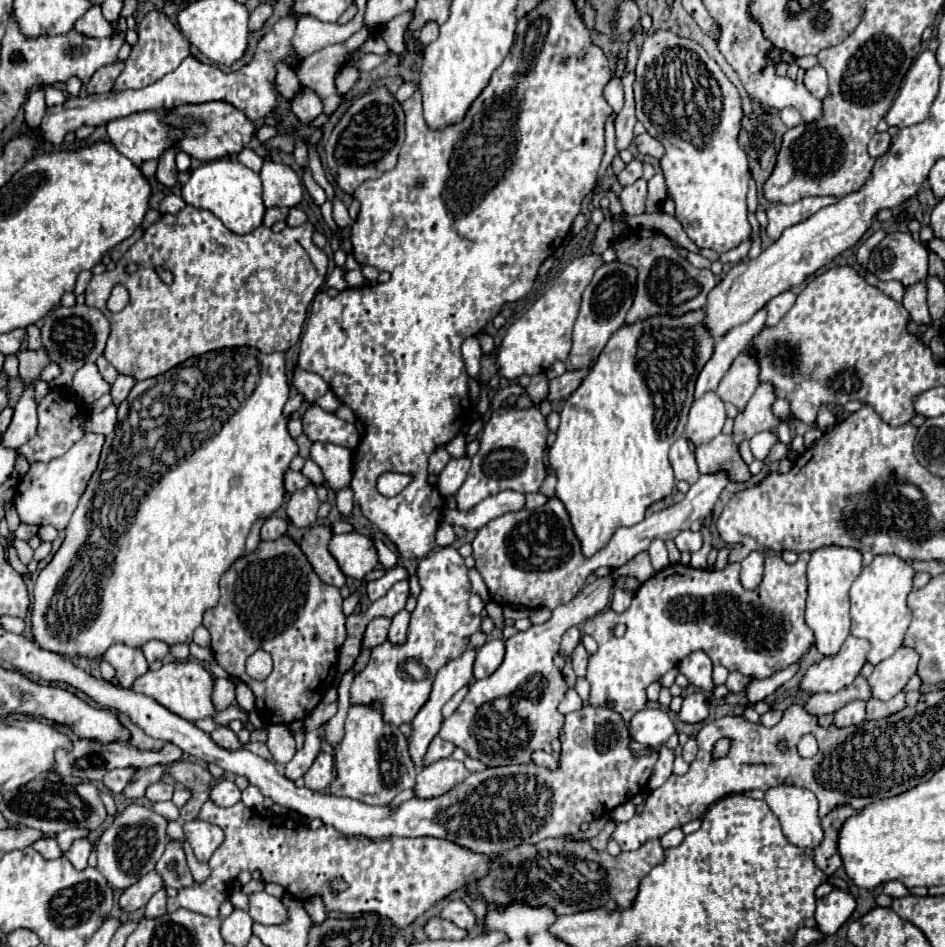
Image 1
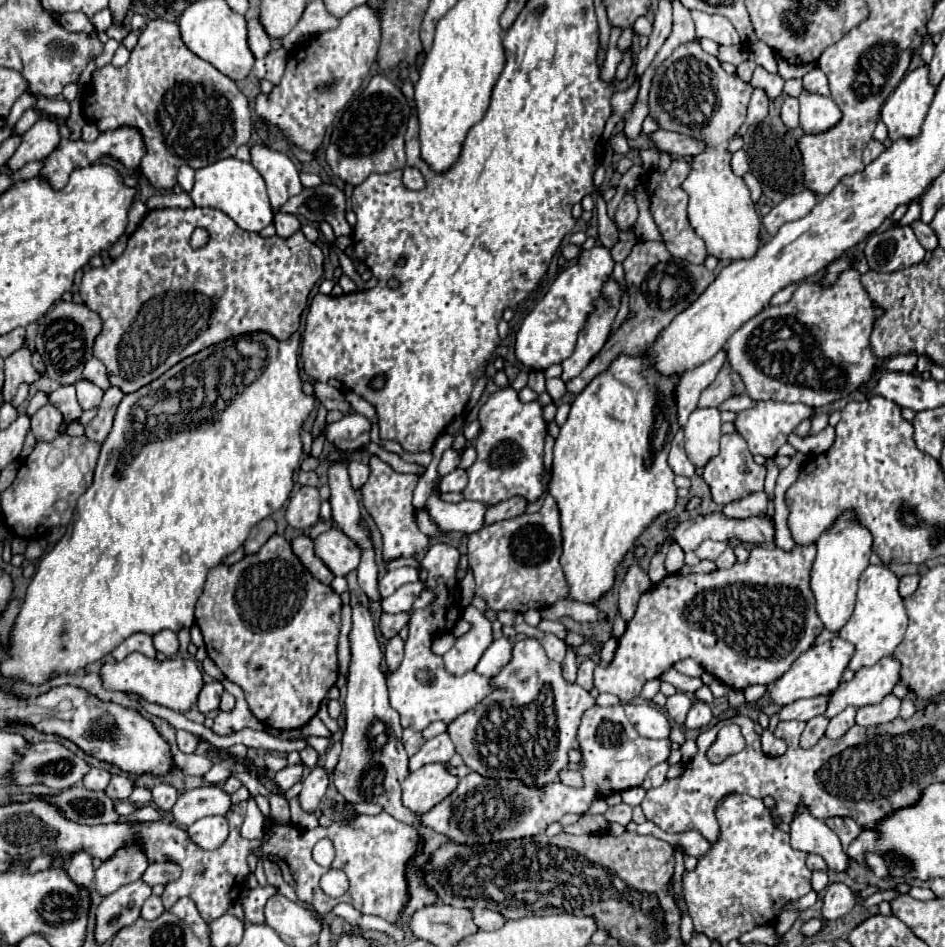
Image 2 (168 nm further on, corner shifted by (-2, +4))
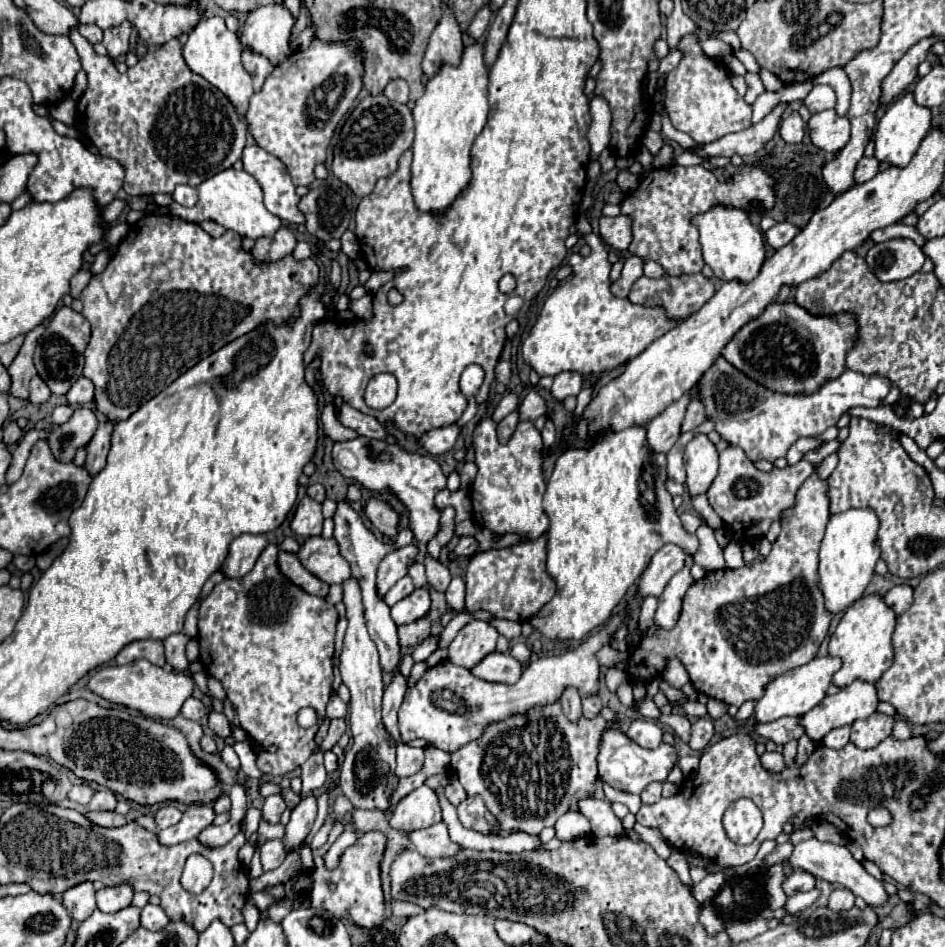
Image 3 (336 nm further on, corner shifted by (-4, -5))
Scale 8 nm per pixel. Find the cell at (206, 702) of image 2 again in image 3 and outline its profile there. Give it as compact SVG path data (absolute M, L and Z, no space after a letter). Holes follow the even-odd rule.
M189 698L185 704L183 704L183 708L181 708L181 714L185 716L185 718L189 718L189 720L195 720L195 722L199 722L203 716L207 716L211 712L211 708L207 708L201 700L197 700L197 698Z

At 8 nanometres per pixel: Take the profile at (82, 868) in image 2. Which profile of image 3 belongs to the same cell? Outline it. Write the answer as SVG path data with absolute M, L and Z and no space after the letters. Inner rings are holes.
M91 882L75 884L73 888L69 888L63 894L63 904L69 910L69 914L73 916L73 920L79 920L79 922L87 920L93 914L93 910L97 908L93 884Z

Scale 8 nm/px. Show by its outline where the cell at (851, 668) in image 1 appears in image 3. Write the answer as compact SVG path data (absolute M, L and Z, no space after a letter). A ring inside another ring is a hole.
M817 656L811 662L777 676L765 688L763 698L757 702L755 718L759 722L773 722L773 720L783 718L783 716L803 716L805 712L813 710L827 696L827 688L831 686L833 672L837 672L837 668L841 668L841 658L833 658L833 656L821 656L819 658Z

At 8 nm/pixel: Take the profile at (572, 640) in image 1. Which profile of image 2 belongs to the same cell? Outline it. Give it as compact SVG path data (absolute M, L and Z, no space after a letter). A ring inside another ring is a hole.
M567 651L567 657L563 659L561 669L563 669L565 681L573 685L575 683L575 677L577 677L577 663L575 663L575 653L573 651Z

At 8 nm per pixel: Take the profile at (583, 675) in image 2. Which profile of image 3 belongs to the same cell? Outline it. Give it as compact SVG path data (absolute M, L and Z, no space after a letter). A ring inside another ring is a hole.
M585 696L583 698L583 716L593 718L595 714L601 712L601 708L603 708L603 704L601 704L599 696Z

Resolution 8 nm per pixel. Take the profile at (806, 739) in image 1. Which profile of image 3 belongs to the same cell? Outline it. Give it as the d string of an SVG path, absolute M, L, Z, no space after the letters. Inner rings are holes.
M801 736L799 738L799 750L797 750L797 762L799 764L803 764L809 756L811 756L811 752L817 748L817 742L815 740L809 740L809 736Z

